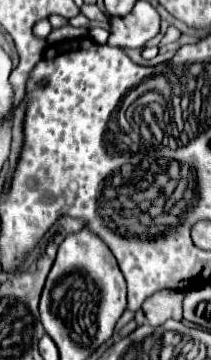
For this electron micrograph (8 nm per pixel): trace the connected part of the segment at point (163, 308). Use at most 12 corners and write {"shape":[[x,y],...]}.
{"shape":[[179,290],[155,292],[141,310],[151,326],[181,320]]}

